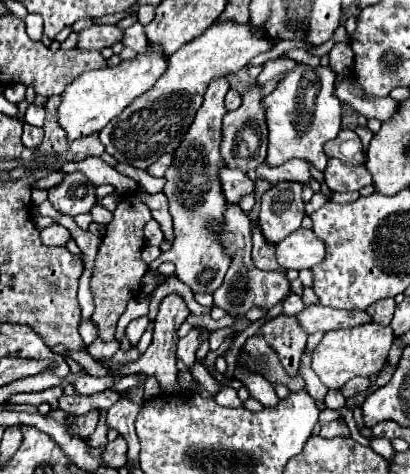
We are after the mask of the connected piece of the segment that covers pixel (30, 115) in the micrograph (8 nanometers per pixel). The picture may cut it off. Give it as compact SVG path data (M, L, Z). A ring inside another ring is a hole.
M30 104L26 110L24 120L33 126L43 127L45 115L44 107Z

